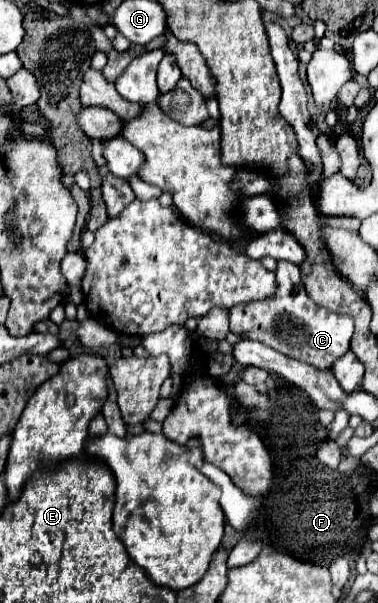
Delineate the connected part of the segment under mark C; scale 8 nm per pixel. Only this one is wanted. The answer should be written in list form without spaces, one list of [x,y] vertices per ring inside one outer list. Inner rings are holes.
[[[278,261],[276,283],[278,283],[278,291],[272,299],[242,303],[228,309],[230,331],[232,333],[252,331],[250,339],[262,341],[264,345],[288,357],[316,365],[318,369],[330,367],[340,355],[344,355],[350,349],[350,337],[354,331],[352,317],[330,313],[324,311],[322,307],[316,307],[316,303],[312,303],[312,299],[304,291],[300,279],[300,267],[288,261]]]

